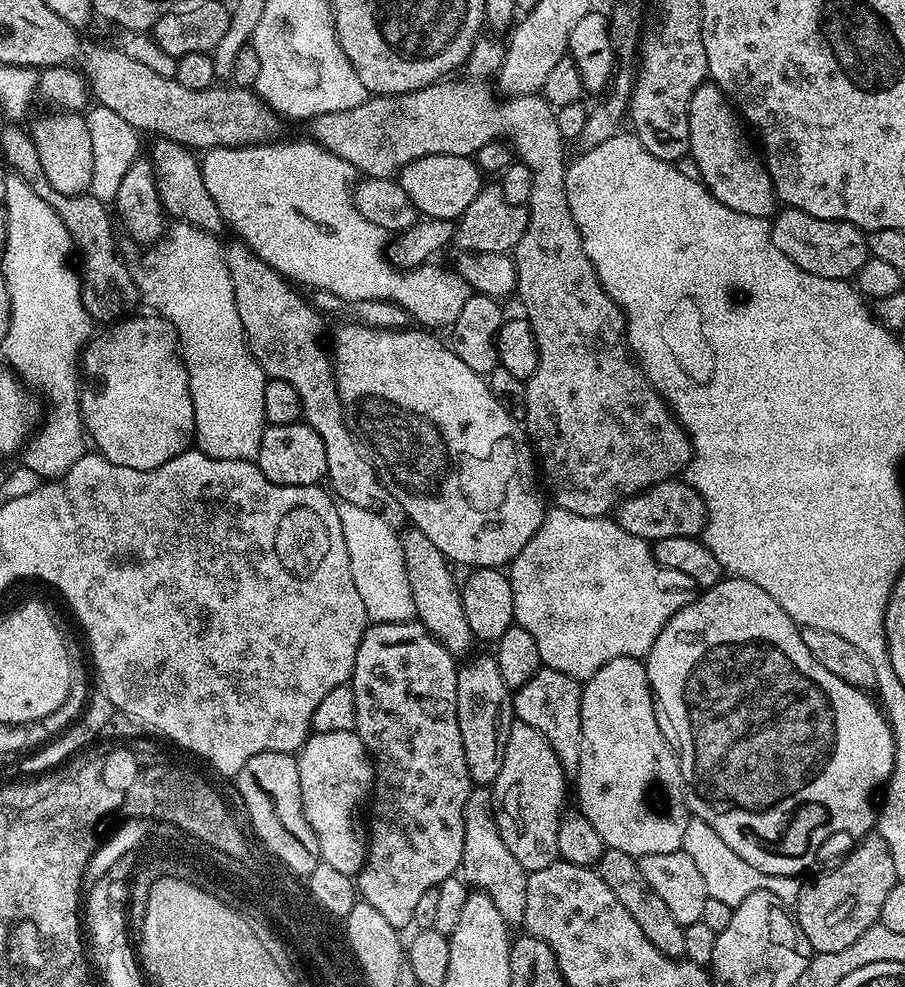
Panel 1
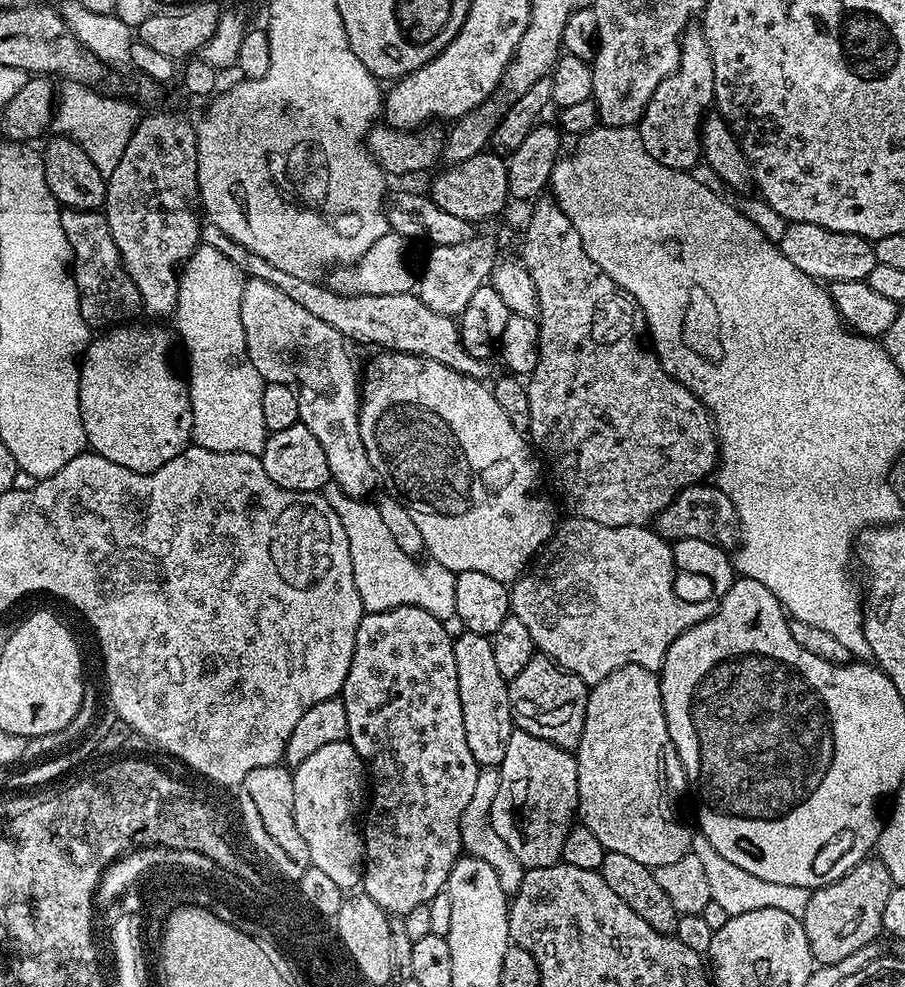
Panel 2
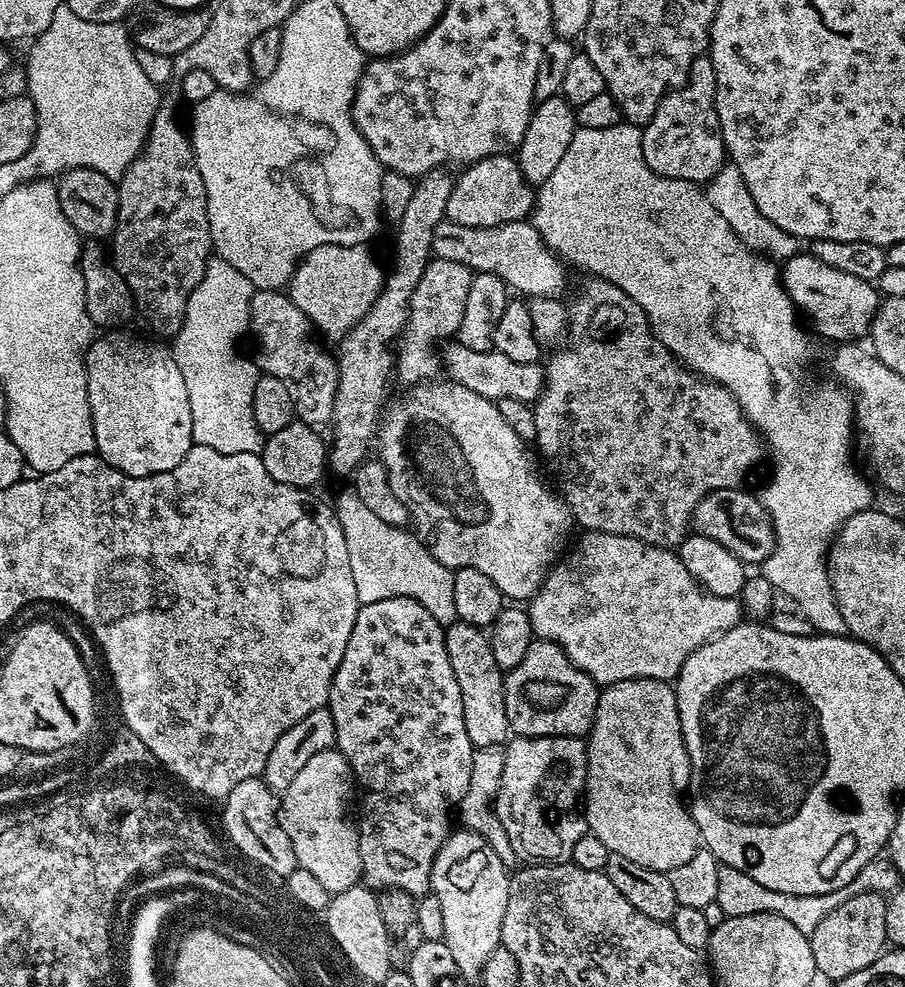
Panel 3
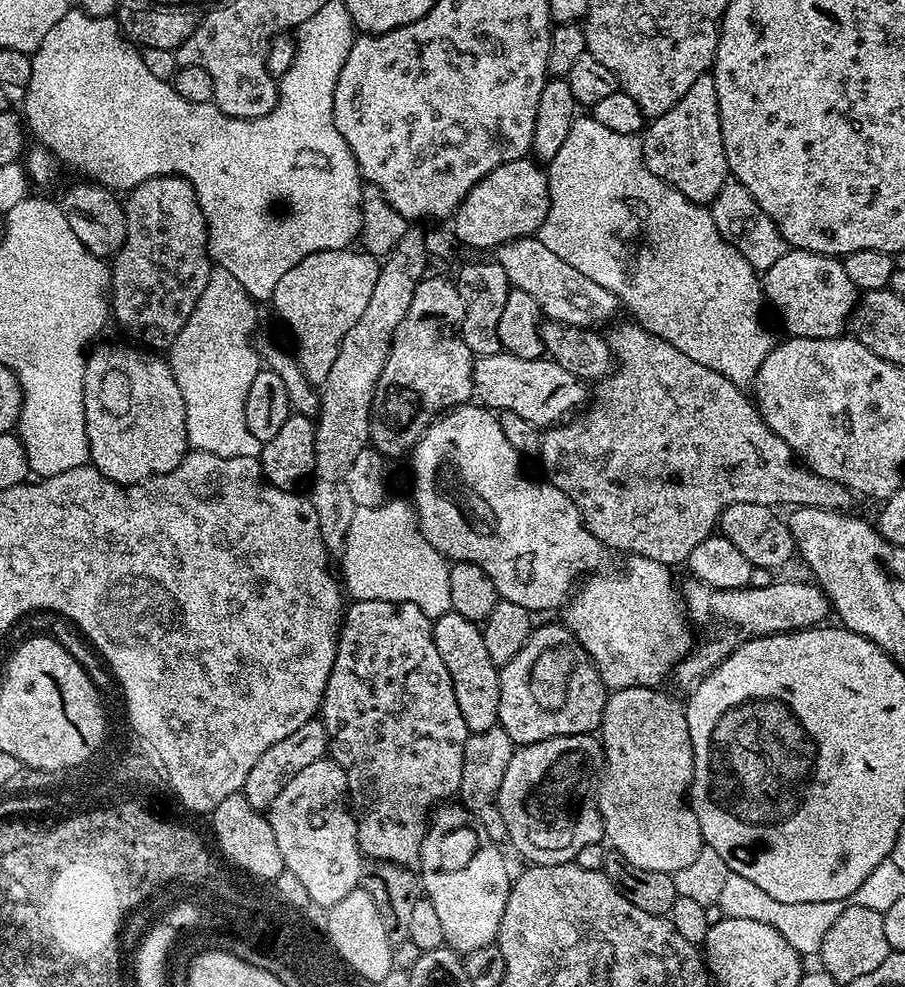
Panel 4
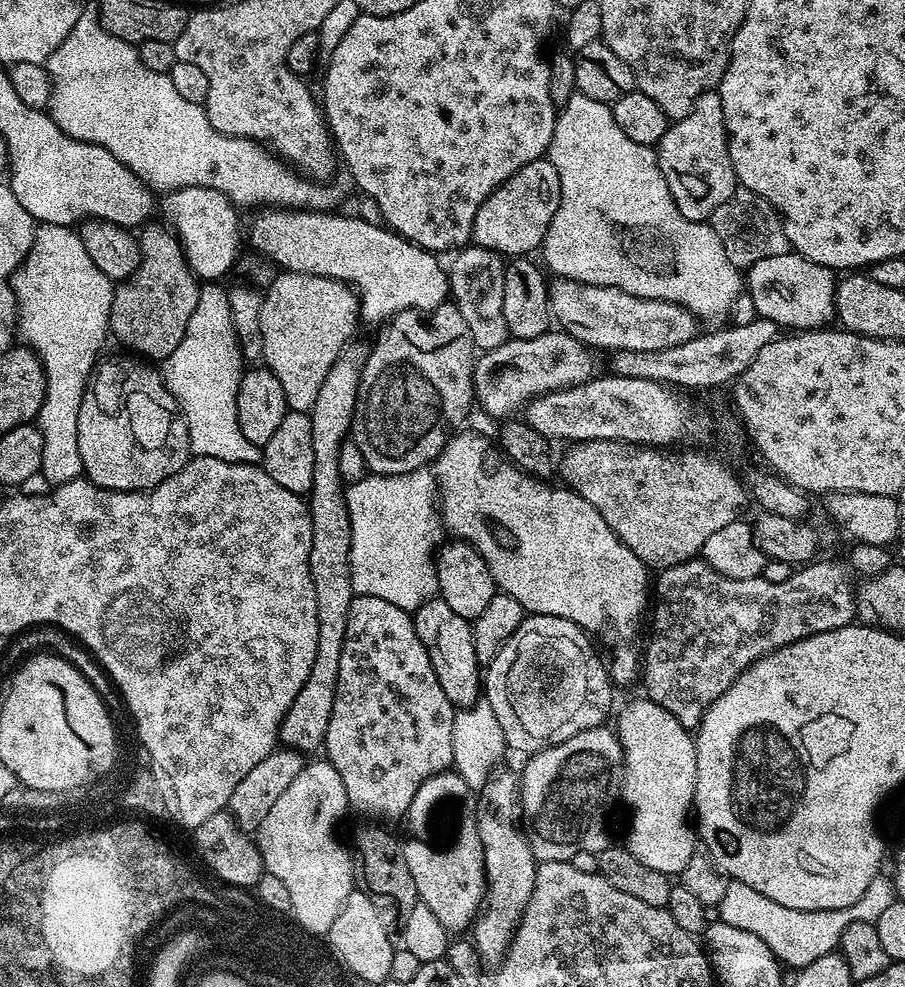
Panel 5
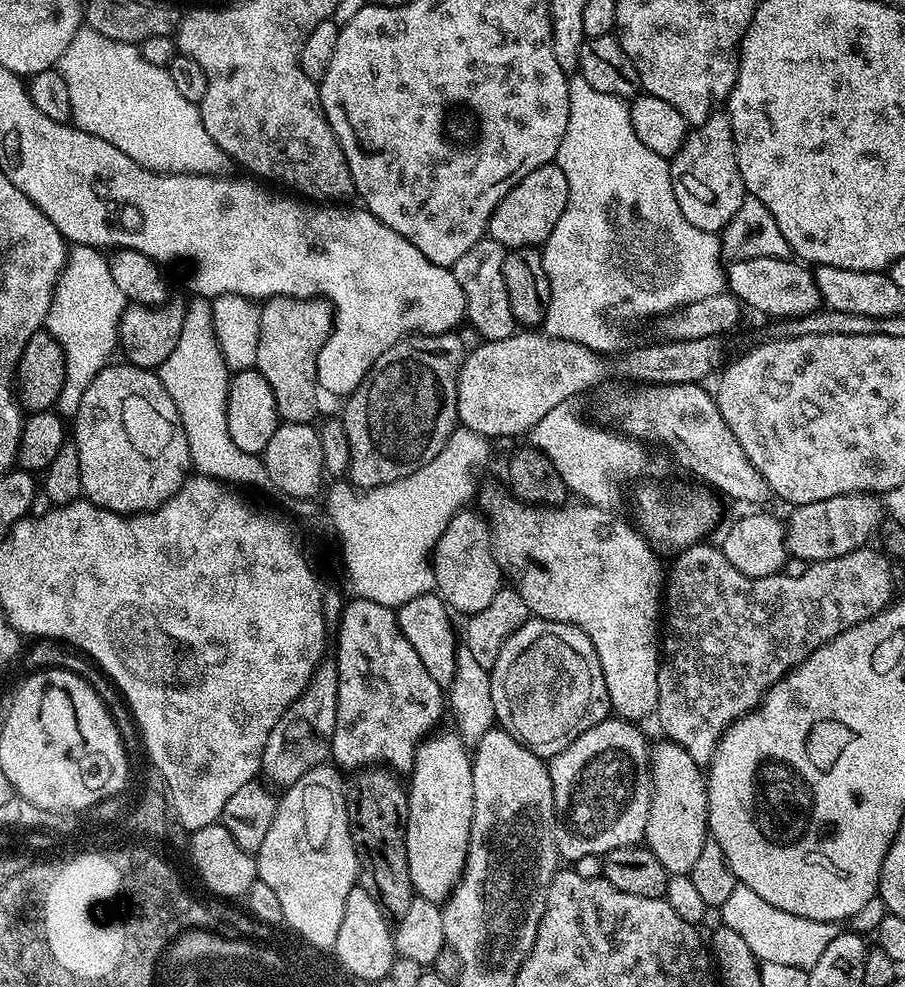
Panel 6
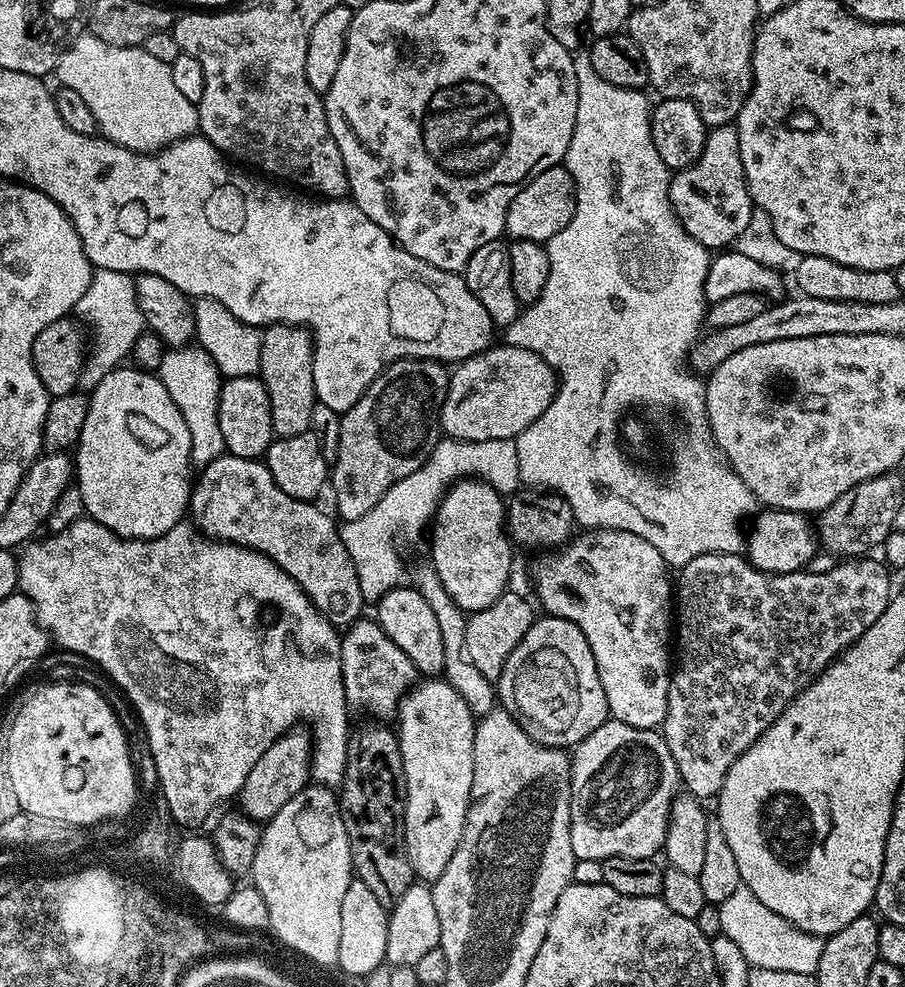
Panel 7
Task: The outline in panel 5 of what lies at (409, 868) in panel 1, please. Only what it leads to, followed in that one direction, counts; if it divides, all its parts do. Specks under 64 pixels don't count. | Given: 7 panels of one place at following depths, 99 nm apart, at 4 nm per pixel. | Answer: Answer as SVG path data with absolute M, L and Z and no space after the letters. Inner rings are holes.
M353 595L342 659L338 661L338 690L334 690L334 706L322 745L323 755L338 770L342 786L346 786L351 811L368 816L364 818L403 817L422 782L453 767L452 734L457 711L442 691L438 674L434 674L430 654L426 654L426 646L418 638L413 613L382 598Z

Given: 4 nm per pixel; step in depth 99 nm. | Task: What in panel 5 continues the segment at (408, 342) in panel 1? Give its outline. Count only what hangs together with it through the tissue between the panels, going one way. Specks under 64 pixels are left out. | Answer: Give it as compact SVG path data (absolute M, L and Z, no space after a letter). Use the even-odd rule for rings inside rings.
M460 430L453 435L452 439L448 441L448 445L441 450L440 455L436 457L434 461L434 471L436 473L436 487L438 489L438 507L440 509L440 514L442 517L442 524L445 529L448 528L452 531L451 535L455 537L457 540L464 540L470 546L474 546L474 550L478 550L478 554L482 554L482 558L486 562L486 566L490 566L490 574L494 578L494 582L496 583L497 589L499 591L505 592L507 596L513 596L514 598L518 598L518 602L522 607L524 607L525 613L534 615L534 616L557 616L558 618L566 618L570 622L574 622L578 627L583 628L585 632L589 634L595 634L595 632L600 632L603 630L604 627L608 627L608 636L610 639L613 640L616 645L612 648L612 664L610 660L610 675L612 678L613 685L620 686L620 684L632 684L635 682L637 683L638 677L641 675L642 672L642 656L641 653L638 651L636 652L636 648L634 645L631 644L631 640L636 636L636 627L640 624L640 615L645 612L646 609L649 607L650 604L650 576L648 580L648 575L650 575L650 569L648 565L642 562L642 558L638 558L638 554L634 554L634 550L630 550L630 546L626 546L622 543L620 539L614 534L614 530L610 530L610 526L606 526L606 518L602 518L602 514L598 514L598 510L594 510L594 506L590 506L590 502L586 502L586 498L582 498L579 494L572 491L571 488L567 486L559 486L560 488L555 488L554 485L548 484L552 482L545 482L543 479L530 476L528 473L521 470L521 468L516 467L515 464L512 463L511 460L508 459L507 456L504 455L503 451L495 443L488 444L488 440L484 436L479 436L476 432L464 432L465 430Z

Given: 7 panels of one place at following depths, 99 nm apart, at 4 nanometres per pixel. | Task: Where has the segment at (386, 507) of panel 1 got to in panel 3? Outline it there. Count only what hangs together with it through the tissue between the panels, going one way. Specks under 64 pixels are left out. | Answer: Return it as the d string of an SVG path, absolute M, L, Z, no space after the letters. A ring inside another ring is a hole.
M270 288L253 291L246 340L252 343L250 359L257 369L263 375L286 382L292 389L295 419L301 420L315 432L327 433L334 418L338 366L336 356L324 352L325 345L314 335L306 314L302 314L302 310L298 310L298 306L294 306L294 302L283 291Z

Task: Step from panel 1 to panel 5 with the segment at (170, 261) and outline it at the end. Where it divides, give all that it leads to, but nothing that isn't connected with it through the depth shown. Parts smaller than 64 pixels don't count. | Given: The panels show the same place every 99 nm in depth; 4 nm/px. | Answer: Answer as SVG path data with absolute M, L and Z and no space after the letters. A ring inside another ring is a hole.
M220 282L200 284L194 314L190 315L182 342L162 361L162 375L188 424L192 456L222 458L222 462L235 464L260 464L261 445L248 441L238 426L238 386L246 371L246 359L231 317L229 289L222 285Z

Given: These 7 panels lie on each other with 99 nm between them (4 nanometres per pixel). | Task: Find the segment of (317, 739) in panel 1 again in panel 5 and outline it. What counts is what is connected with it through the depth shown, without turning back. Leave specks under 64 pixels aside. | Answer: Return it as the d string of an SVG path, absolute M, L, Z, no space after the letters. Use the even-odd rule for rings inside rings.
M319 759L313 764L312 761L305 763L298 778L294 778L294 782L286 786L286 791L278 797L278 802L274 802L270 814L266 814L254 839L260 850L260 857L264 859L266 871L274 874L274 878L282 878L286 890L290 890L291 915L295 923L305 932L326 934L334 918L338 918L346 898L354 891L354 856L349 845L347 848L340 841L340 819L343 818L344 811L347 813L350 808L346 786L342 786L342 777L338 770L334 770L334 766L328 763L327 759Z

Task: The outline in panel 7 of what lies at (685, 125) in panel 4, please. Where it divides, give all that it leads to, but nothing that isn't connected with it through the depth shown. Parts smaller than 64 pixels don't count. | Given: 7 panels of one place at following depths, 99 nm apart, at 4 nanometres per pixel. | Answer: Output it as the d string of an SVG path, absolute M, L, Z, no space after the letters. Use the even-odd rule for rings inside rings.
M735 123L708 128L702 154L690 167L681 168L672 176L668 197L690 238L702 242L702 246L710 250L724 250L735 245L754 209L742 170L742 154L738 154Z

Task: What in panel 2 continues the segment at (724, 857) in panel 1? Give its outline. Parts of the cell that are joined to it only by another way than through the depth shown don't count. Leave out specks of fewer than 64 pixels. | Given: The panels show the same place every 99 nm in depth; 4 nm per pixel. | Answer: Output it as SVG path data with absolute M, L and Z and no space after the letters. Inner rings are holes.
M696 834L692 837L691 855L697 856L706 870L706 882L710 882L712 900L722 906L729 916L746 914L746 910L786 910L786 914L801 917L806 904L812 896L811 891L802 886L778 886L774 882L762 882L762 878L754 878L754 874L746 874L742 866L734 866L727 858L722 858L714 846L704 836Z

